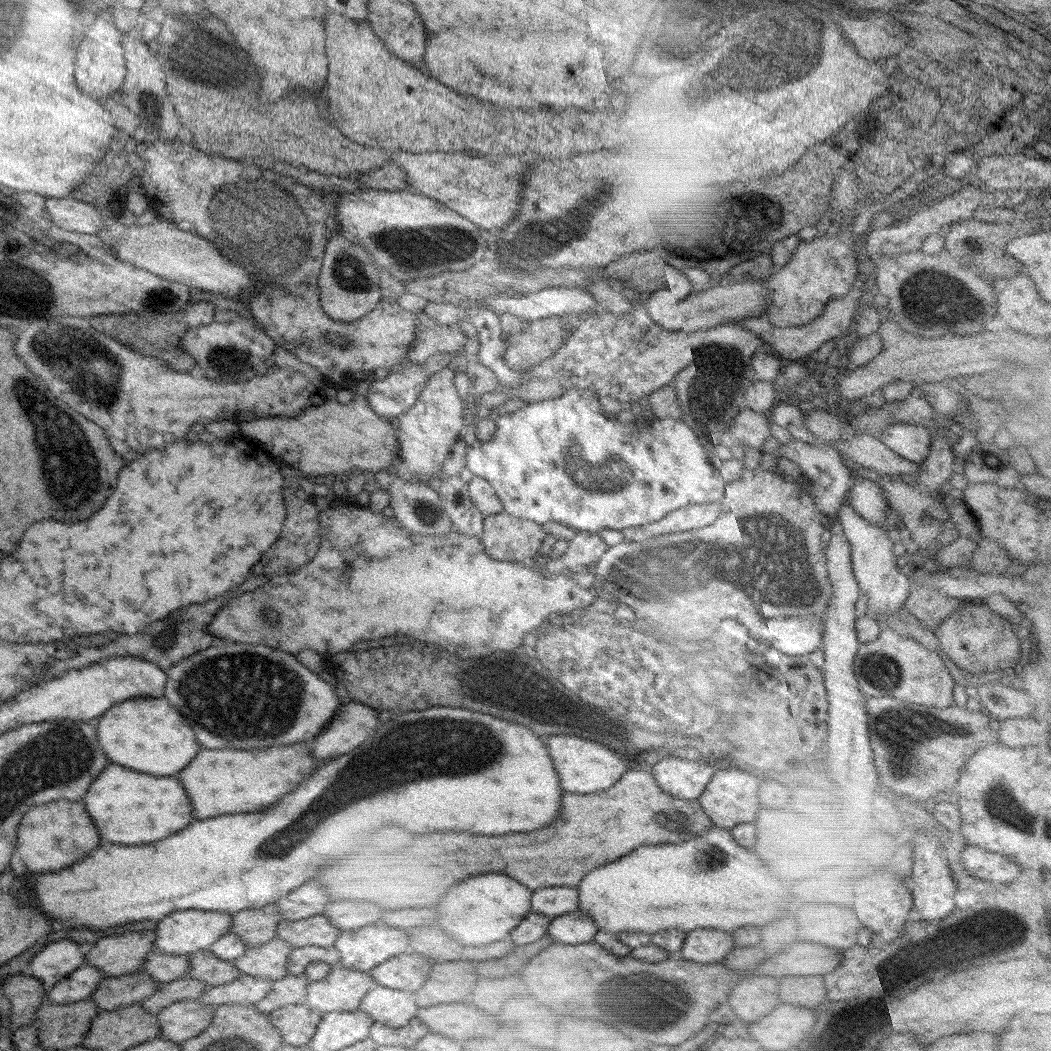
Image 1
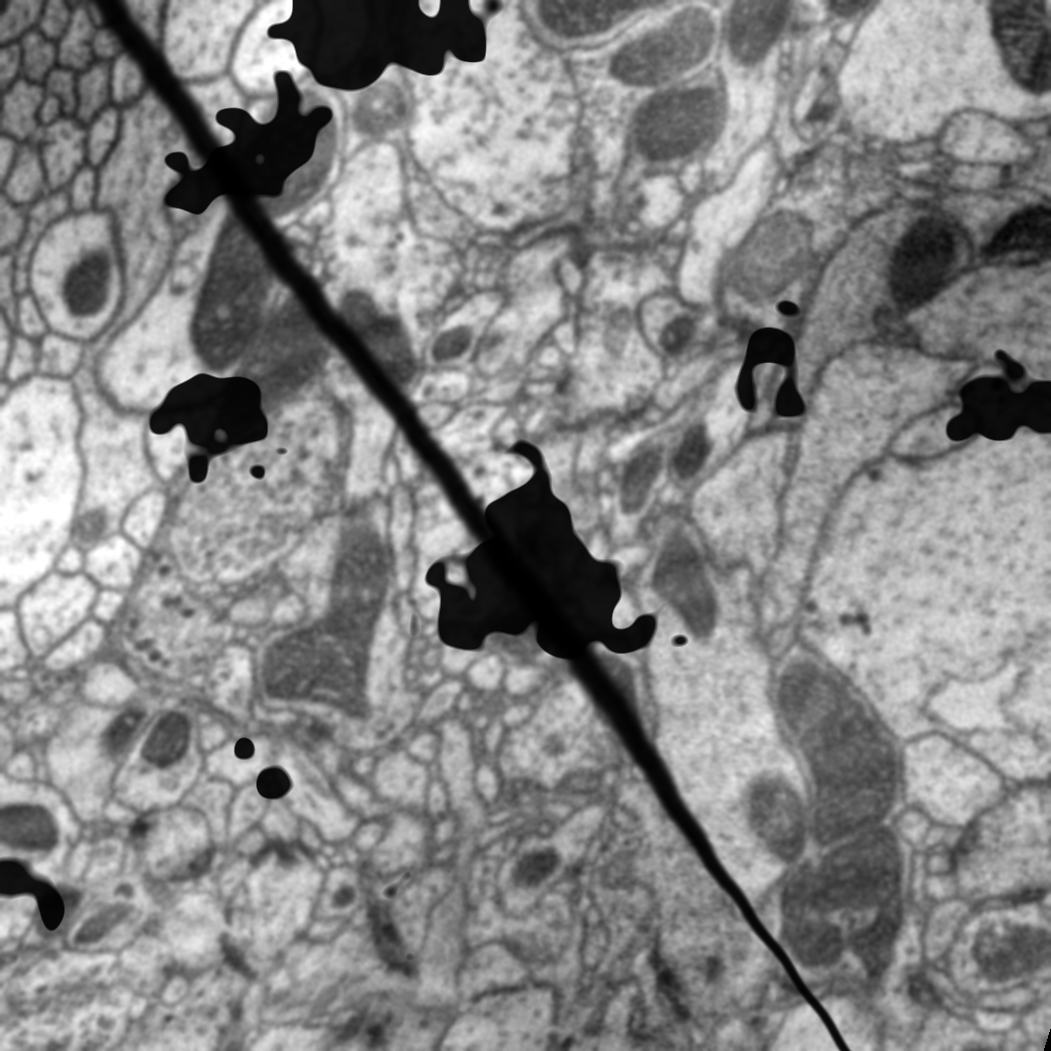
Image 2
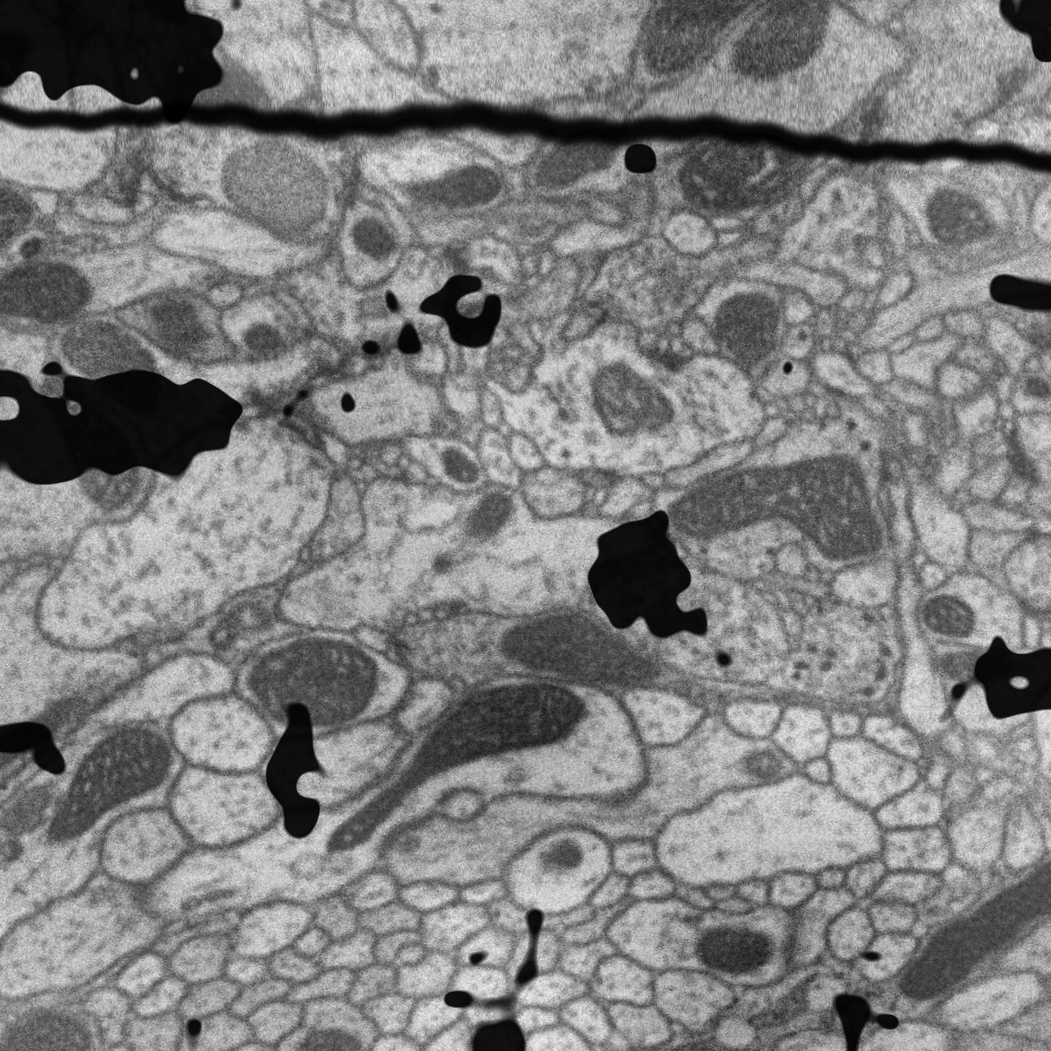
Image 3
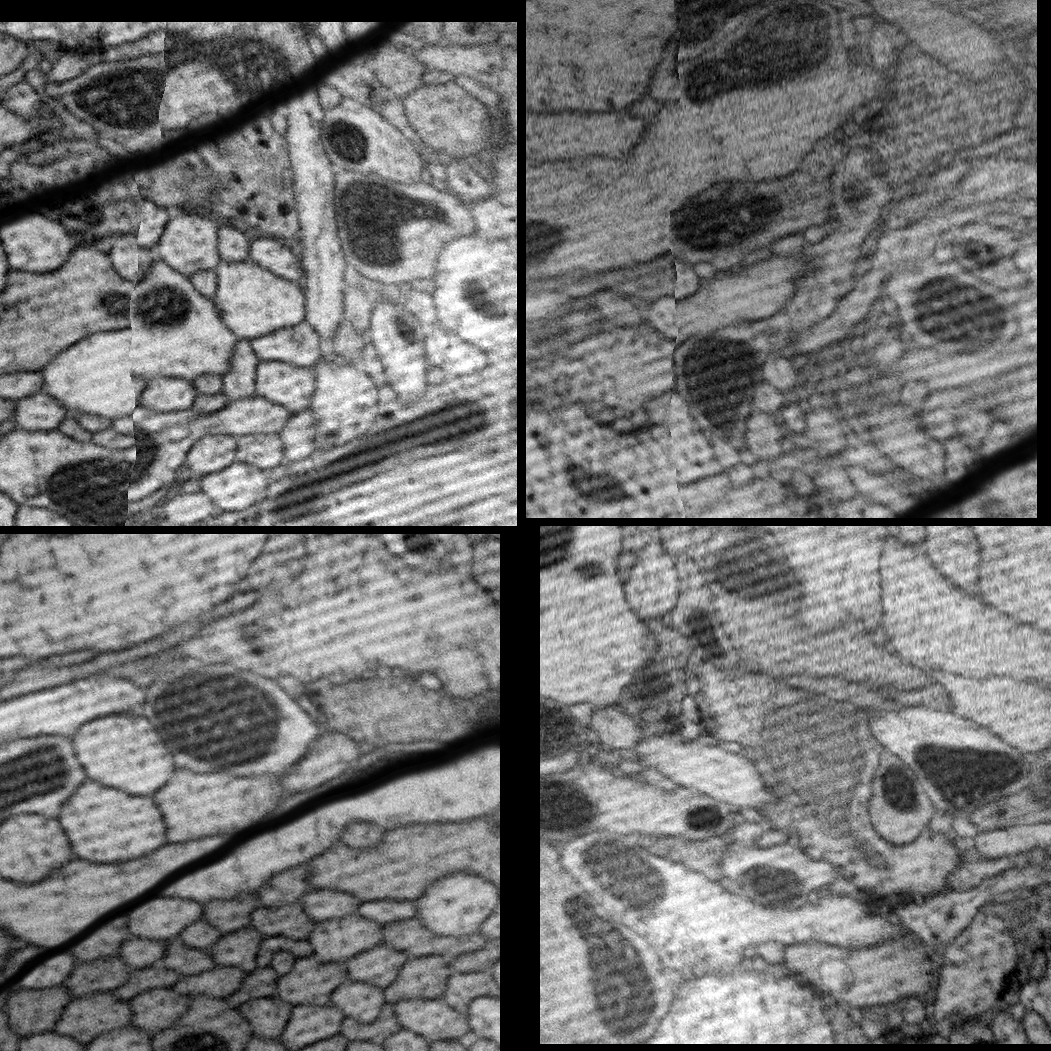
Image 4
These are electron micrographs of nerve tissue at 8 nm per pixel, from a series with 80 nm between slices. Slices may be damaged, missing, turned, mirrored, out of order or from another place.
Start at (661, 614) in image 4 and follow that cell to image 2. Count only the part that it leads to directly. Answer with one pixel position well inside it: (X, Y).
(970, 136)

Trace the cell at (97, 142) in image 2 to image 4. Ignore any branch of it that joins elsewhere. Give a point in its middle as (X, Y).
(325, 905)

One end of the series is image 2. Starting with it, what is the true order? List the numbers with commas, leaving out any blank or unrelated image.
2, 3, 1, 4

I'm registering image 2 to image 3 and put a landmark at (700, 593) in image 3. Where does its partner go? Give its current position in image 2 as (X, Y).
(282, 506)

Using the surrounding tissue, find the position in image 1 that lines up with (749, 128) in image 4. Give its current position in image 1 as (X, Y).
(741, 137)

